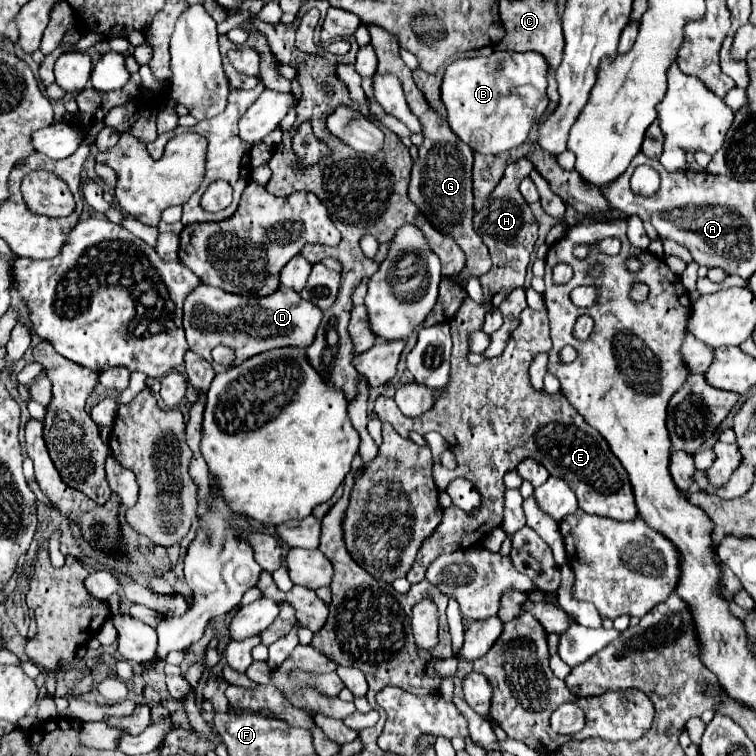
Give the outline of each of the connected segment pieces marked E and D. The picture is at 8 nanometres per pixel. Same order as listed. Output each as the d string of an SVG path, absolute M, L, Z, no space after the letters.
M466 297L456 311L456 317L452 317L450 321L454 343L450 359L450 379L448 385L444 385L444 393L434 403L432 411L410 419L400 413L392 397L380 395L376 399L376 415L382 421L390 421L400 437L408 439L410 431L416 431L420 435L426 435L428 431L438 431L448 441L452 453L456 455L458 467L450 471L450 477L446 477L446 481L434 481L436 487L446 487L452 479L466 477L482 495L482 507L472 517L468 517L458 507L444 509L440 525L424 541L412 569L406 575L412 585L424 579L424 573L432 559L444 553L480 545L492 529L502 525L502 495L506 491L502 477L506 471L516 469L516 465L526 457L542 461L550 475L562 477L576 493L578 505L586 513L616 521L630 521L632 517L636 517L636 505L632 503L628 475L622 469L620 461L610 453L604 437L596 429L592 429L576 409L572 409L562 391L548 395L546 391L534 391L530 385L528 367L532 357L540 351L552 349L546 311L532 311L530 307L526 307L520 315L520 327L512 333L506 351L500 357L482 361L480 365L470 365L470 333L482 329L482 321L484 309L480 309L476 301Z
M200 283L192 293L188 293L184 301L186 341L190 349L204 357L216 373L224 371L224 367L212 361L210 353L214 347L226 345L234 349L234 365L246 361L248 357L254 357L256 353L270 351L276 347L292 345L304 349L312 343L320 321L322 311L310 301L304 301L294 289L288 287L278 287L278 291L268 297L244 297Z

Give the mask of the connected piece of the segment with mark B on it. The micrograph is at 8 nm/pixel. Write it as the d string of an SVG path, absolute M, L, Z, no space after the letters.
M494 51L488 57L470 57L470 59L458 59L450 63L444 71L442 81L442 103L448 111L448 125L450 129L470 145L476 153L502 153L506 149L518 147L528 139L530 129L534 123L546 113L548 107L548 61L540 57L538 53L526 51L526 53L508 53L508 51Z

